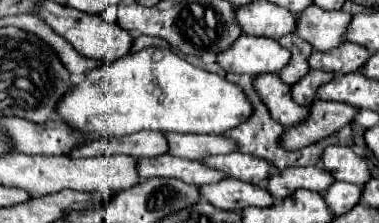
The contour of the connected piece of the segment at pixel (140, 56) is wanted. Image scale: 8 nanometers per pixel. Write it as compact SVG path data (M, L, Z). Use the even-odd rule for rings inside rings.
M145 48L91 70L57 106L61 120L87 136L123 136L139 130L223 134L243 124L253 106L241 86L189 64L169 48Z

